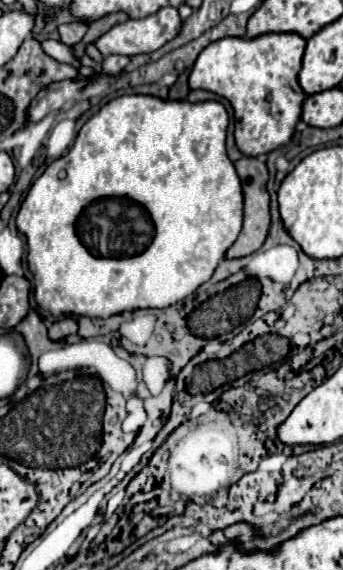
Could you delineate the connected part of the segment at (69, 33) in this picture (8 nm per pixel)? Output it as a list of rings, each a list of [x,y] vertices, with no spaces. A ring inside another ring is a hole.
[[[72,21],[72,23],[66,23],[66,25],[60,25],[58,27],[58,33],[60,33],[60,41],[66,43],[66,45],[76,45],[82,41],[84,33],[86,33],[86,25],[84,21]]]

